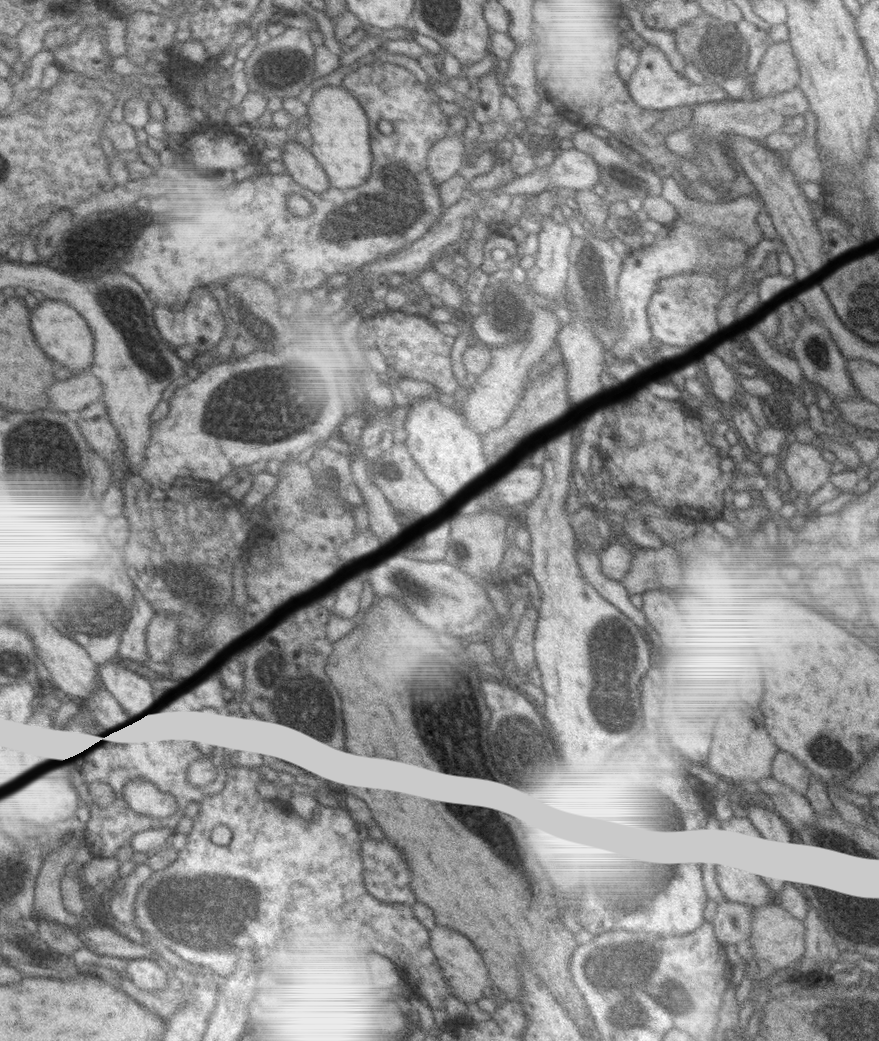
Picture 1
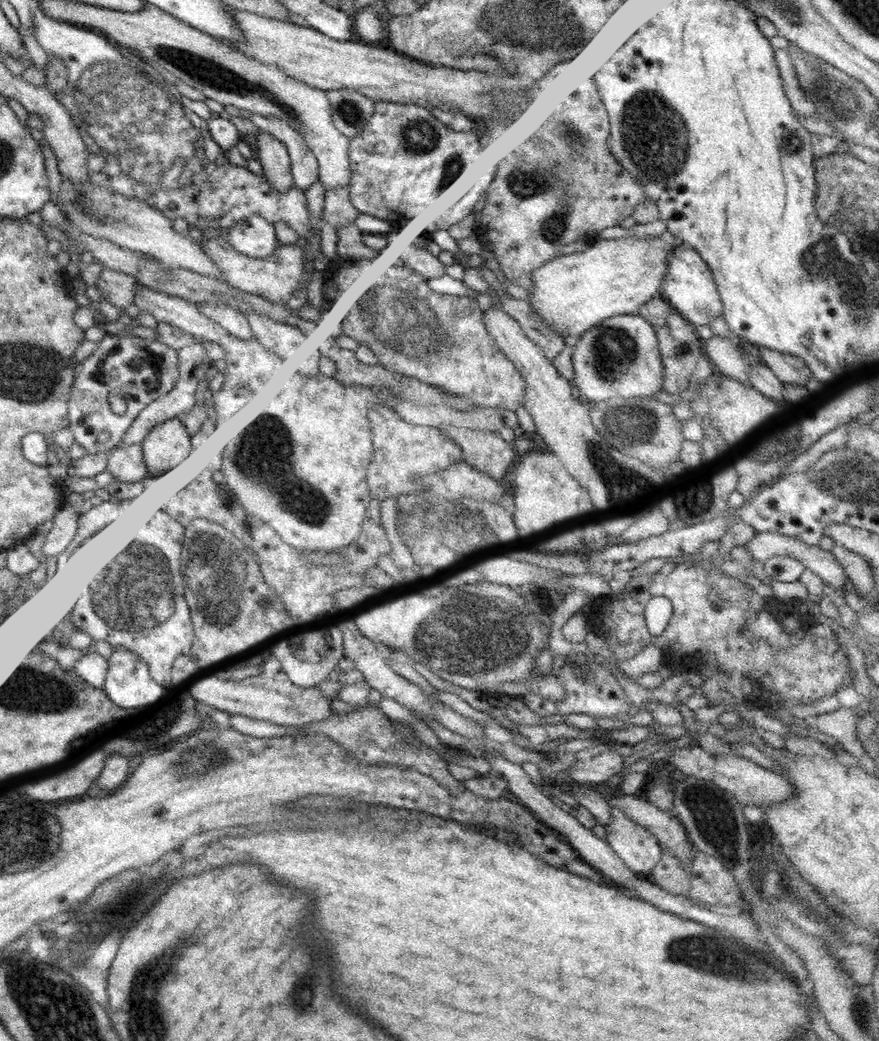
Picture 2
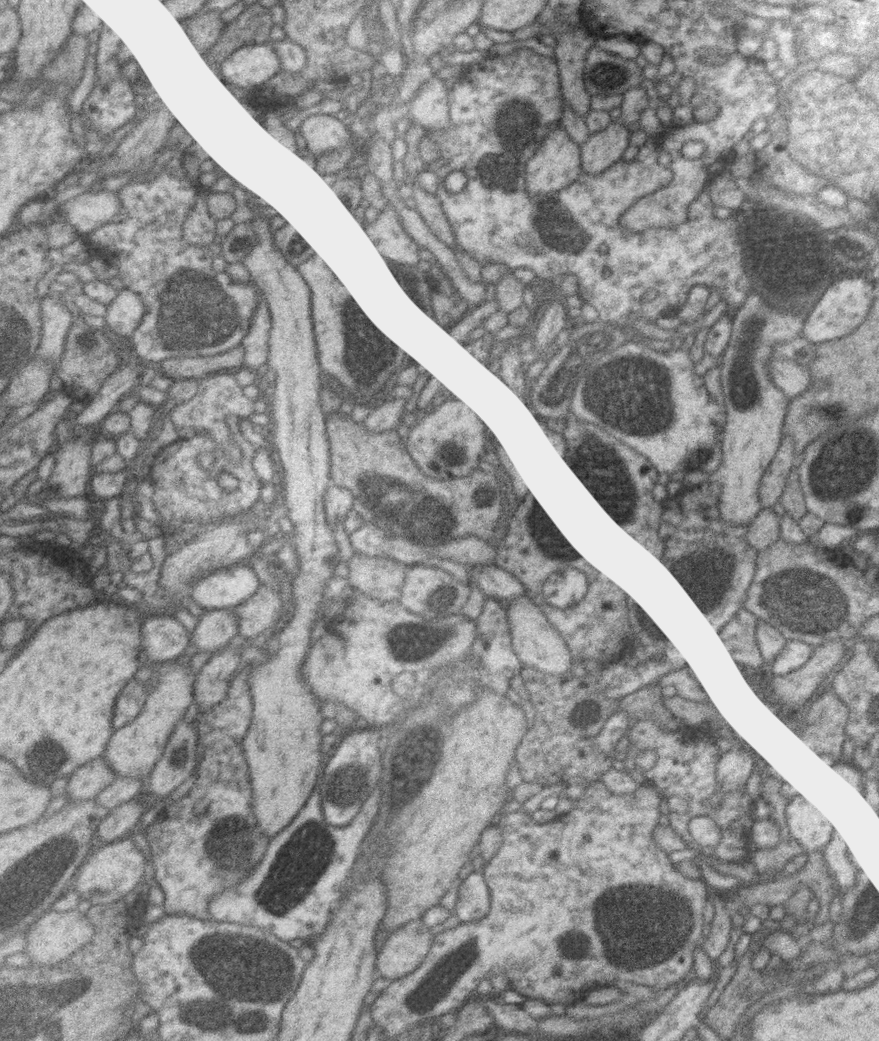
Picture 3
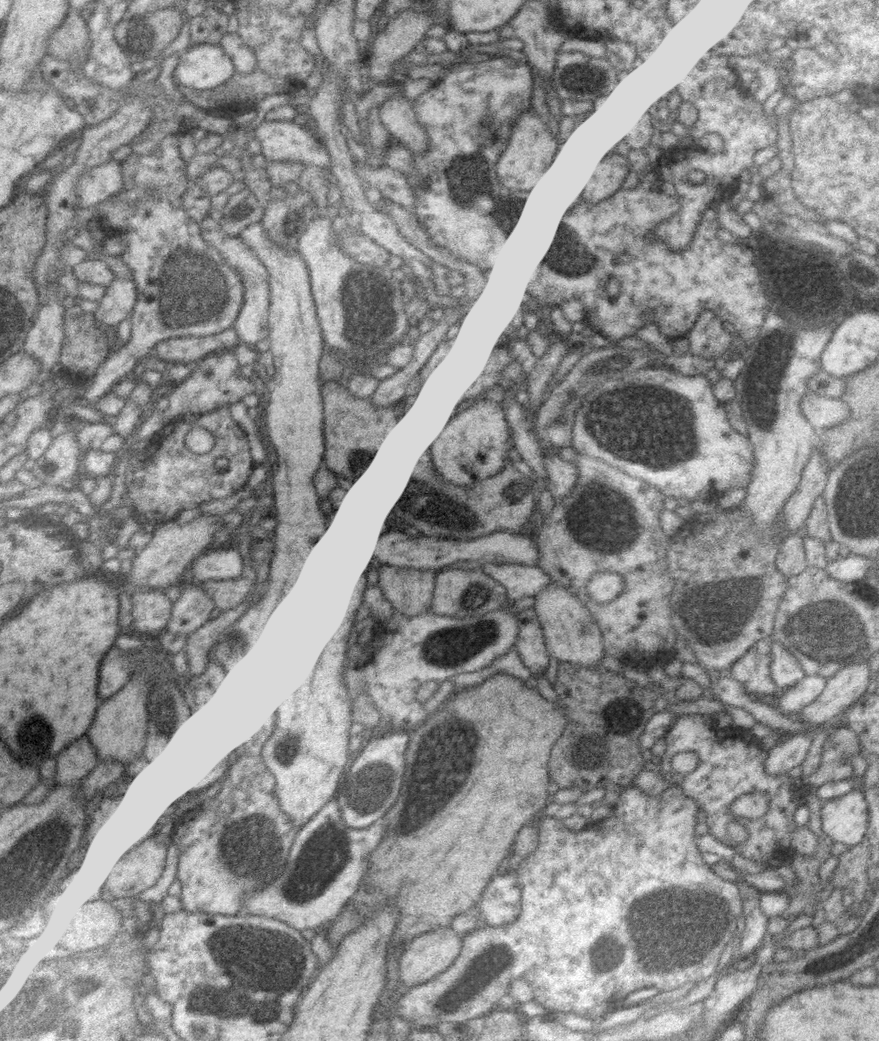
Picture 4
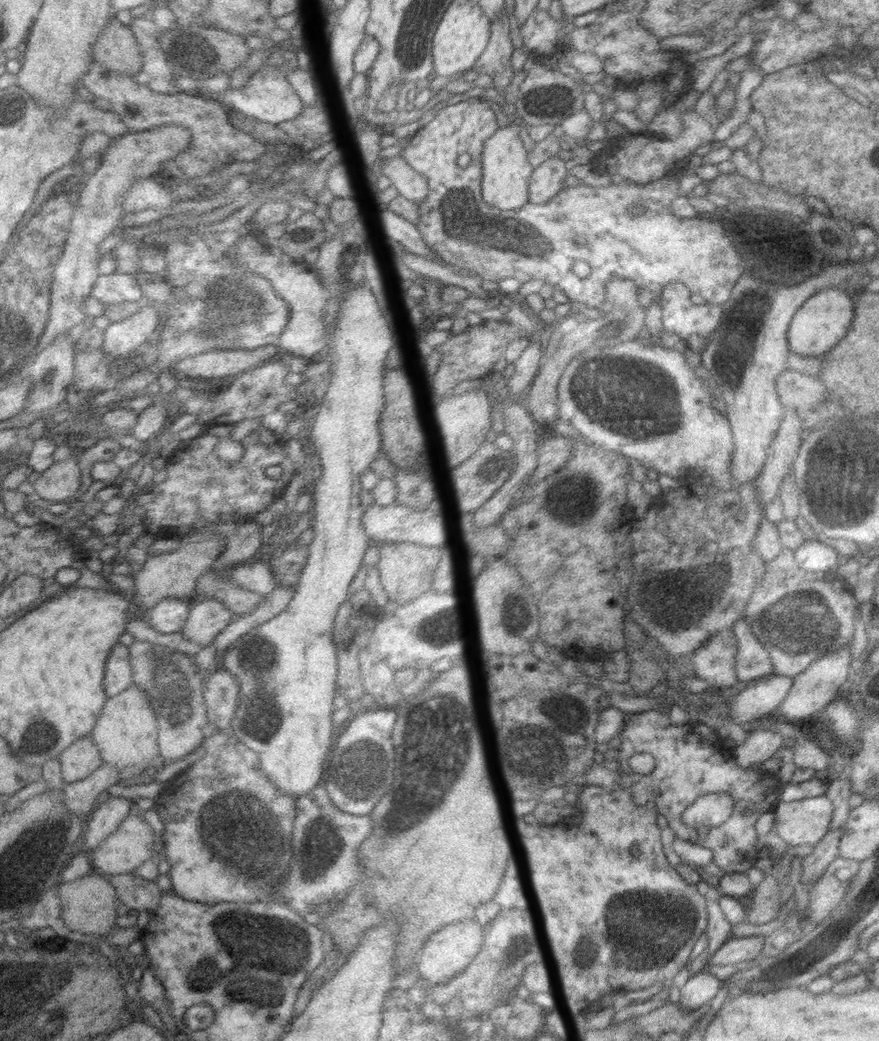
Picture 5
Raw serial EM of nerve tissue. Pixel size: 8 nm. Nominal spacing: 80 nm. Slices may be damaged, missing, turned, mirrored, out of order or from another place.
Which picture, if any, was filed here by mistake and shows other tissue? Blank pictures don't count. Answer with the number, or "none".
2

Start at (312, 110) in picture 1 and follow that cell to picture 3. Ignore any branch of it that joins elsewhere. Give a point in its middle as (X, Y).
(554, 166)

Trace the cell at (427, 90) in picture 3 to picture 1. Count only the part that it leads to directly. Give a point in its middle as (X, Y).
(447, 160)

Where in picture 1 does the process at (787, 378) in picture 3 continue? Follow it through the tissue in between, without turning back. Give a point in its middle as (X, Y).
(76, 394)

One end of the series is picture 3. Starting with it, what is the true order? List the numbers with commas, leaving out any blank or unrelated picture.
3, 4, 5, 1

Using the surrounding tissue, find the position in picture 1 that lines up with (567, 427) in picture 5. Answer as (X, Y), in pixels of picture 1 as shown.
(328, 437)

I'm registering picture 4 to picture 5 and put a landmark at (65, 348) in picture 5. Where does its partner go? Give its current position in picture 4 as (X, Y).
(53, 329)

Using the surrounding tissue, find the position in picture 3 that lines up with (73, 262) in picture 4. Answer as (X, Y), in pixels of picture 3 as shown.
(78, 284)

